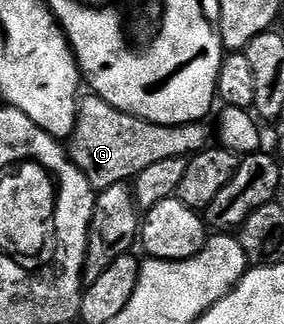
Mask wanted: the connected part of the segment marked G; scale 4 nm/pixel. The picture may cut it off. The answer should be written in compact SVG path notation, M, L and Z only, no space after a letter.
M88 93L79 100L79 115L75 118L75 131L69 139L69 153L75 167L89 180L92 190L98 192L113 184L130 183L138 174L145 172L145 168L161 160L188 159L192 154L208 149L213 134L205 127L203 122L162 126L121 112L96 94Z

